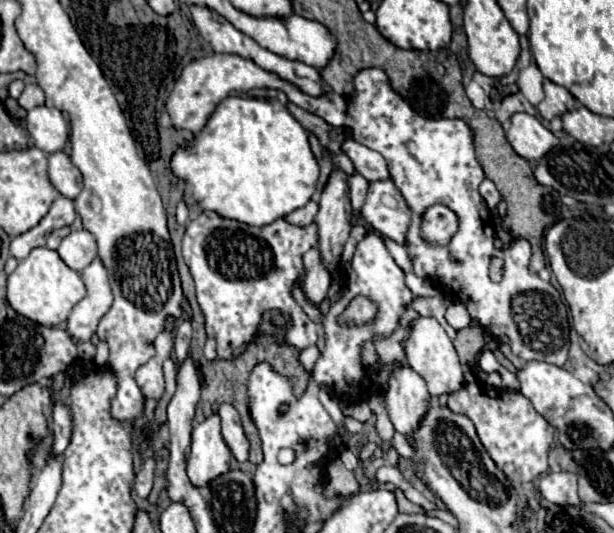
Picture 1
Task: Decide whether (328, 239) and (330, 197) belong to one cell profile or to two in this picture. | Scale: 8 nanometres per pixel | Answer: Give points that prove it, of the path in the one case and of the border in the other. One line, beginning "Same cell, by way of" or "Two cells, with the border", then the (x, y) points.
Same cell, by way of (326, 238), (332, 216)

